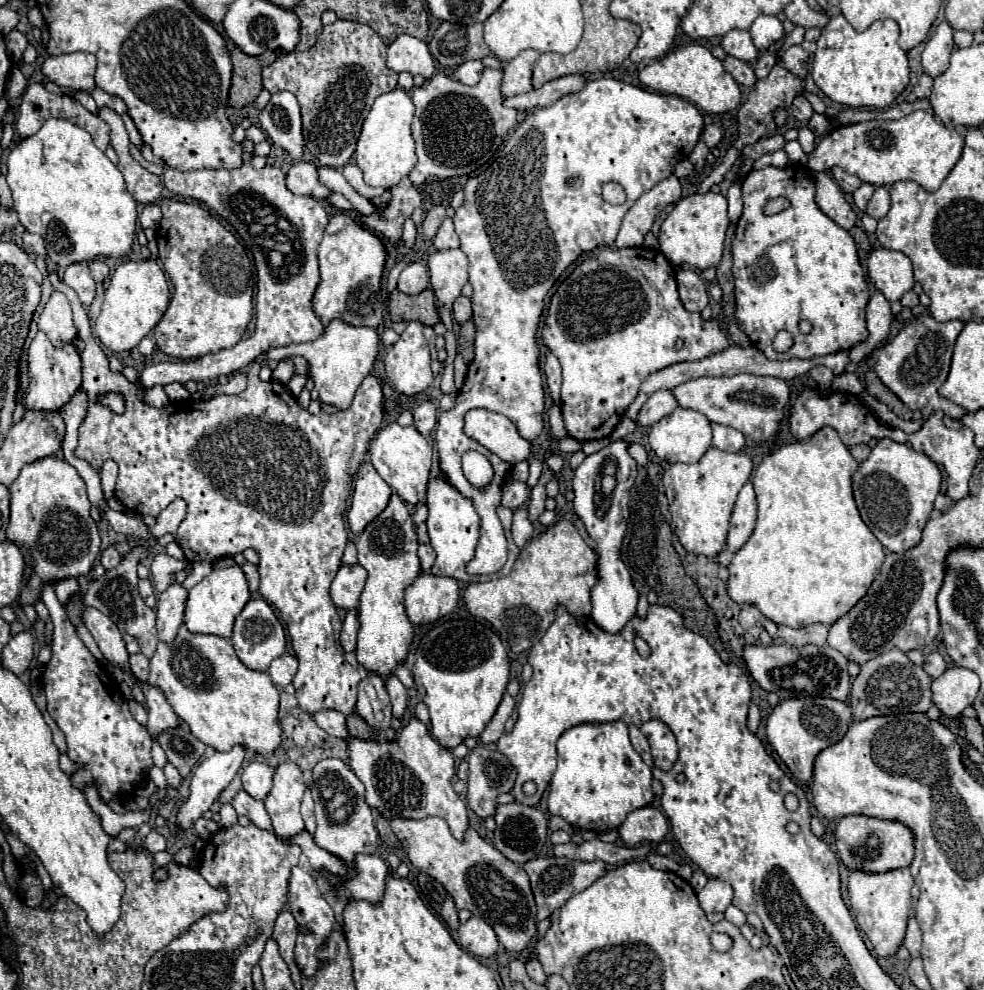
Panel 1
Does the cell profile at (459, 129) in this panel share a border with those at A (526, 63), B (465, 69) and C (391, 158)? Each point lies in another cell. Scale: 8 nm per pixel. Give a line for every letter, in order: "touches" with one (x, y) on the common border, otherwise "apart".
A: touches (500, 84)
B: touches (466, 84)
C: touches (411, 133)

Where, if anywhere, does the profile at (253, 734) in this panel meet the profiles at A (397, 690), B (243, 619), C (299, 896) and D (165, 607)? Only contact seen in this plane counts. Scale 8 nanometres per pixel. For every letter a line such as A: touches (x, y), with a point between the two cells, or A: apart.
A: apart
B: touches (242, 662)
C: apart
D: touches (174, 637)

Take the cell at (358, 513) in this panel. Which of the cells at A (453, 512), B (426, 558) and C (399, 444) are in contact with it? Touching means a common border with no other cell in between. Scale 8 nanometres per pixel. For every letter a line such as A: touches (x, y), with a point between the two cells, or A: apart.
A: apart
B: apart
C: touches (379, 474)

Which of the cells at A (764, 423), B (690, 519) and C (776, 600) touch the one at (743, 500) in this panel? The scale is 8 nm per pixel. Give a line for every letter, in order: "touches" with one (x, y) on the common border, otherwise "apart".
A: apart
B: touches (731, 513)
C: touches (755, 520)

